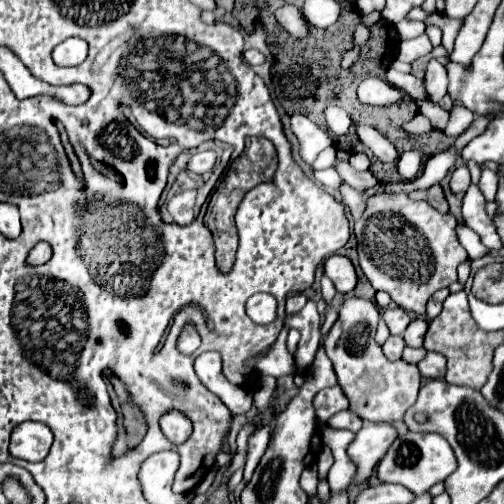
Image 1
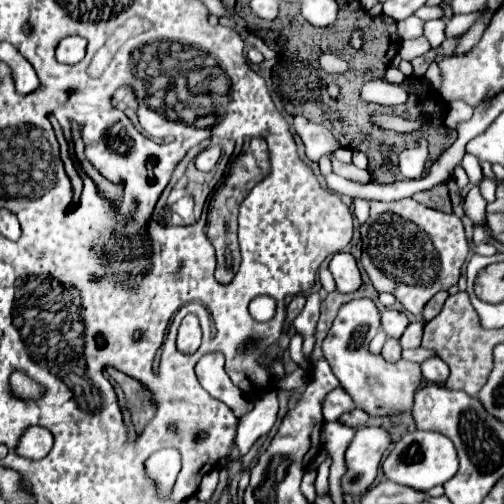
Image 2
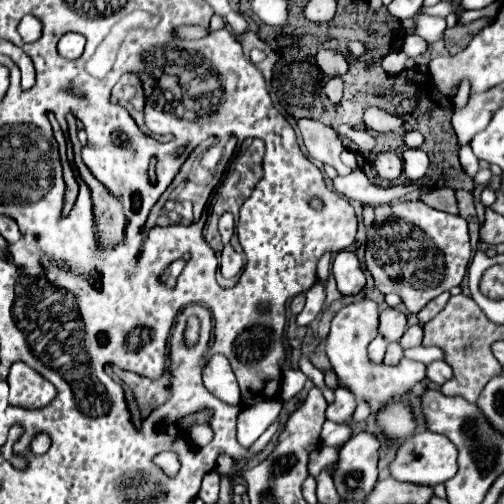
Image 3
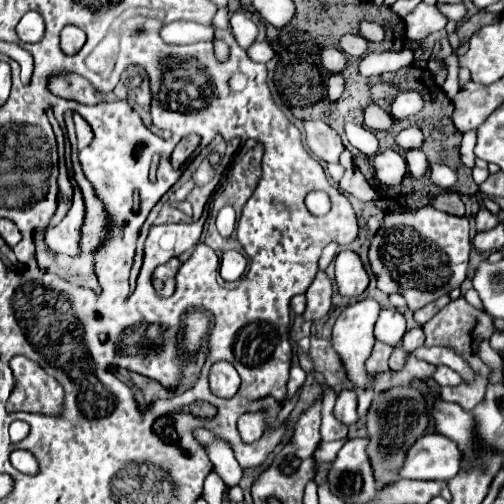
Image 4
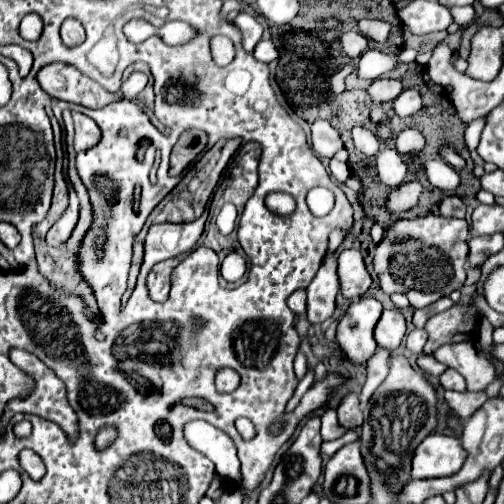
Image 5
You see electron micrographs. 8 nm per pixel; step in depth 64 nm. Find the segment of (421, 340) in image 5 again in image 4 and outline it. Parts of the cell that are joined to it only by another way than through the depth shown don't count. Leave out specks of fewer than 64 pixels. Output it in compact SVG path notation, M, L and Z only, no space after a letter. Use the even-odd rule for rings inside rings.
M420 326L408 330L408 332L404 334L404 338L402 338L402 348L404 348L406 352L412 352L414 348L418 348L418 346L422 346L422 344L424 344L424 332L422 332Z

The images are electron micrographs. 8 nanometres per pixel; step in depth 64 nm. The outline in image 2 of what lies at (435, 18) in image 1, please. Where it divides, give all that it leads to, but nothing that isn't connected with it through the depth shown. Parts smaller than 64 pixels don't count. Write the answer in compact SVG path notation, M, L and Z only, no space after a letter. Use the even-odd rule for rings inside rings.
M473 12L472 14L458 14L451 19L443 17L442 20L446 24L446 38L454 38L463 34L478 19L478 16L480 16L479 12Z

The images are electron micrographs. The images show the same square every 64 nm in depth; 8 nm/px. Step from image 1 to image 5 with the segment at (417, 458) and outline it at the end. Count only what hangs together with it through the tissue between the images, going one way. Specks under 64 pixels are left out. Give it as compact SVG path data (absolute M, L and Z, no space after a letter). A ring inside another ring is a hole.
M430 434L426 436L412 458L412 478L444 478L454 476L464 464L466 450L456 436Z

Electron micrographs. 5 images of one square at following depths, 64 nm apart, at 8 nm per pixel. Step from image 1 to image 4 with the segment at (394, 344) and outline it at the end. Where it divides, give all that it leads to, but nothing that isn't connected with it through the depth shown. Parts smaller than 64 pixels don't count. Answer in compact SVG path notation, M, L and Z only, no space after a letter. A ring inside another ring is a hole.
M394 346L392 354L390 354L390 360L388 360L390 368L392 368L392 370L402 368L402 366L404 366L404 360L406 360L406 352L404 352L400 346Z

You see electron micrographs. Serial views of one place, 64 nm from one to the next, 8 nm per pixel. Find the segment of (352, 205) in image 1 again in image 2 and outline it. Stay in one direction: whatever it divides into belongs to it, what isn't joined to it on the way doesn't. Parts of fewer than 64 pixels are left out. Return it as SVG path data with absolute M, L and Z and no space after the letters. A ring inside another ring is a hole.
M352 198L352 202L354 202L354 216L360 220L360 222L364 222L364 220L368 220L368 202L366 200L362 200L362 198Z

